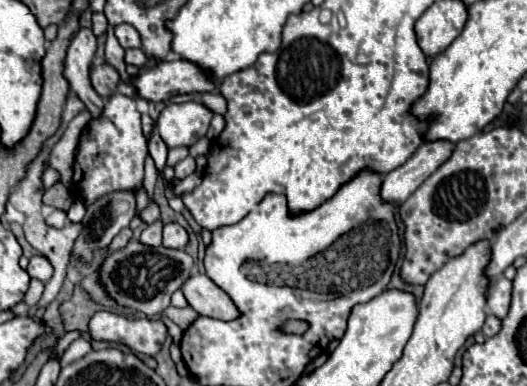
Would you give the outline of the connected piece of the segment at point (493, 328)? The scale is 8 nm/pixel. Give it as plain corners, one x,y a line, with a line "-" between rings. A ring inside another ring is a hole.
488,314
486,322
484,322
484,326
482,326
482,334
484,334
486,338
492,338
492,336
496,336
498,332
500,332
500,320
498,320
494,314

